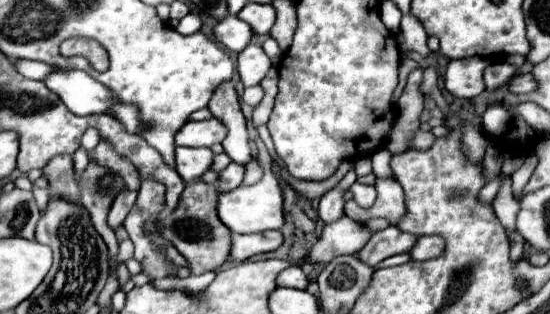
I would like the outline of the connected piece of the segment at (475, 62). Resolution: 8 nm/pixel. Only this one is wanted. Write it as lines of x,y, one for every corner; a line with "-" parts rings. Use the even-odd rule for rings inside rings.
468,57
450,61
444,81
446,89
452,91
454,97
472,99
484,91
484,79
482,73
488,67
488,59
484,57

